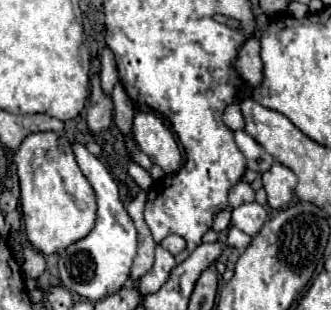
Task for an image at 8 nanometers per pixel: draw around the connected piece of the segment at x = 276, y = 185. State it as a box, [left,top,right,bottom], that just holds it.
[262,163,298,209]

